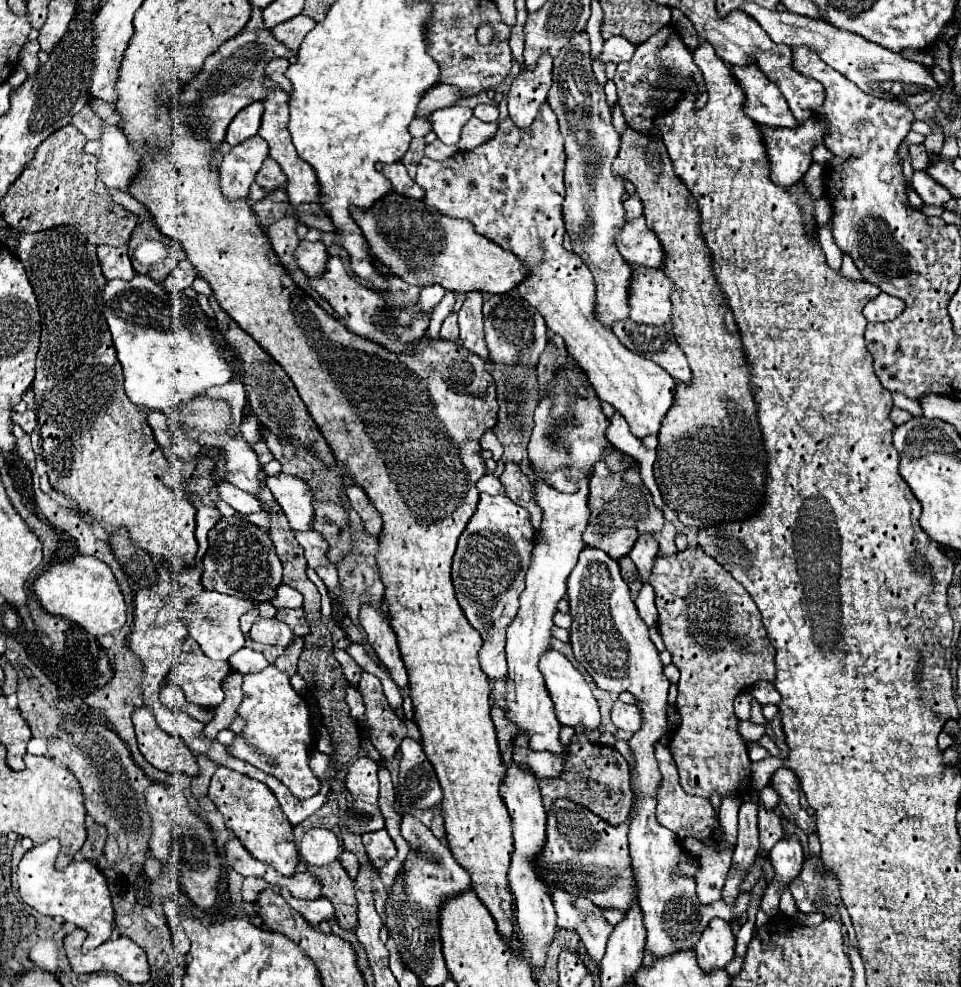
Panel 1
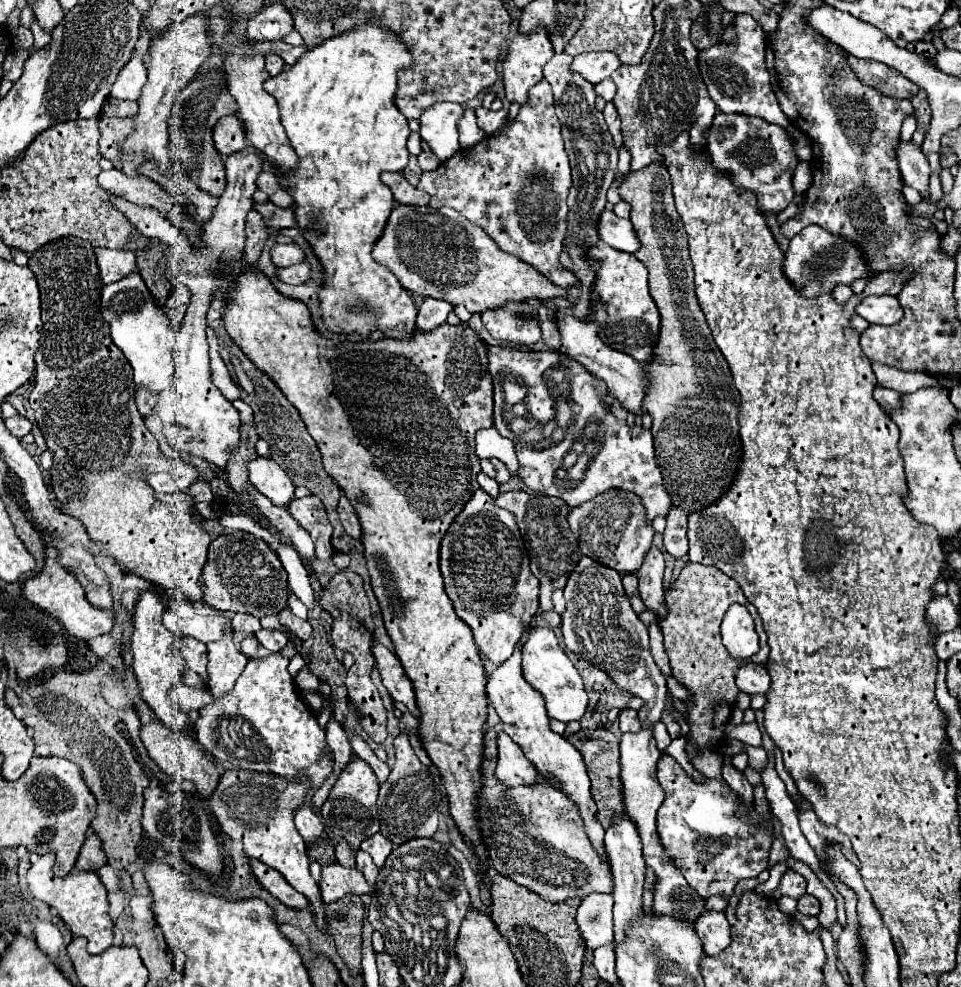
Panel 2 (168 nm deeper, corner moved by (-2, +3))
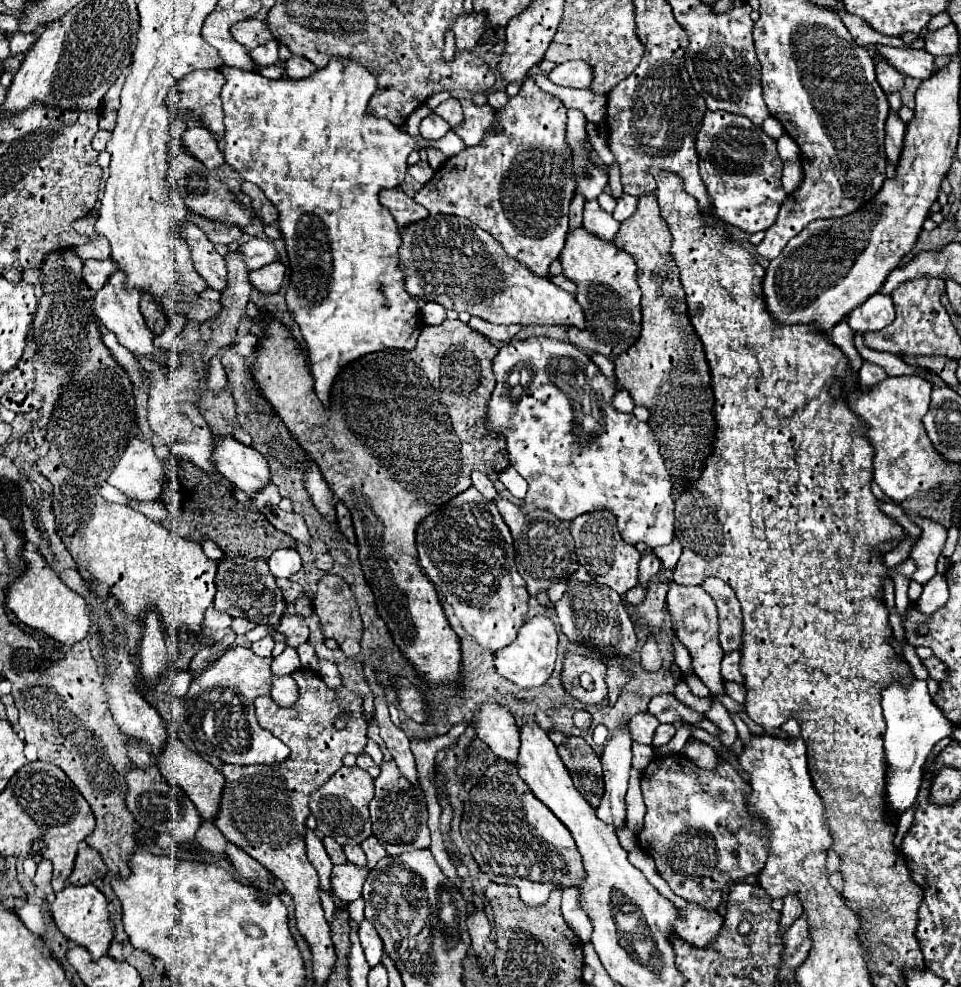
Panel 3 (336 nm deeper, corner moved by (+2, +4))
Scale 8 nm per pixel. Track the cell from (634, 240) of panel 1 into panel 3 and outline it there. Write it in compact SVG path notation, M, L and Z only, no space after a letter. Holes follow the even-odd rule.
M590 200L590 202L586 202L586 206L584 206L584 228L586 228L590 234L594 234L594 236L598 236L598 238L602 238L602 240L606 240L606 242L612 242L614 236L616 236L618 230L620 230L620 222L616 222L616 220L612 218L612 214L604 212L604 210L598 206L596 200Z

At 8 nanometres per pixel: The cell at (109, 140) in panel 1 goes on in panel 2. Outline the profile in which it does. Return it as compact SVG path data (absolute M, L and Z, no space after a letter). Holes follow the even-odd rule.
M112 169L112 171L102 171L98 175L98 183L108 193L124 197L126 201L132 201L136 205L152 207L152 209L160 211L166 219L170 219L172 225L178 227L182 209L176 205L174 197L166 189L162 189L156 181L150 181L144 175L128 177L122 171Z

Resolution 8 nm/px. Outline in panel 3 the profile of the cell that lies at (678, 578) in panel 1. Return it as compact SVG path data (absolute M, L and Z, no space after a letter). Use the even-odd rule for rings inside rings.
M706 578L702 584L702 590L708 592L716 606L718 606L718 640L720 648L724 654L730 654L734 650L742 648L742 634L744 634L744 624L742 624L742 610L740 602L734 594L734 590L720 578Z

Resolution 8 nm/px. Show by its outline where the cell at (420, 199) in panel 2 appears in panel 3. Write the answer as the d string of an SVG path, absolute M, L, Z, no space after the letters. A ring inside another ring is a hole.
M400 186L382 190L380 202L390 208L398 226L406 226L410 222L416 222L416 220L422 220L428 216L428 210L424 206L420 206L418 202L414 202L414 198L410 198L408 194L404 194L404 190Z

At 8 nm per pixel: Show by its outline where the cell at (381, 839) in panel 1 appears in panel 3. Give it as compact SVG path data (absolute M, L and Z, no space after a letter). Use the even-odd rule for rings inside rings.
M374 836L366 838L360 846L362 846L362 850L364 850L366 858L368 858L368 868L374 868L374 866L376 866L376 862L378 862L380 858L384 858L384 856L386 856L384 846L382 846Z

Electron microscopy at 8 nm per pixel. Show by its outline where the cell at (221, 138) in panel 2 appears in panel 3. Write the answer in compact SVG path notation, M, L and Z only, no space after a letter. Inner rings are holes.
M190 126L182 136L182 144L190 154L198 156L206 168L220 168L224 164L224 152L220 150L218 140L204 126Z

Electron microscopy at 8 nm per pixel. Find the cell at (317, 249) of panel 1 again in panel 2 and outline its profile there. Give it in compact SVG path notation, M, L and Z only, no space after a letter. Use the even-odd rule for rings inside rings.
M288 243L288 245L274 245L270 249L270 259L276 267L290 267L294 263L300 263L304 259L304 253L298 245Z

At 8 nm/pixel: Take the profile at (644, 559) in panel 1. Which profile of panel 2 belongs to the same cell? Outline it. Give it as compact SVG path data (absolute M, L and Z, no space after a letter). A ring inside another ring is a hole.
M652 547L646 555L644 565L636 573L636 577L638 577L638 595L644 601L646 609L656 613L658 621L666 617L662 573L664 573L664 557L656 547Z

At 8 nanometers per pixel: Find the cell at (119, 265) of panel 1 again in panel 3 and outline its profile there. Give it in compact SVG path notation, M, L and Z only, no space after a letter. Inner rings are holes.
M106 258L106 260L84 260L84 280L86 284L92 288L92 290L100 290L106 280L118 272L118 264L112 262L112 258Z

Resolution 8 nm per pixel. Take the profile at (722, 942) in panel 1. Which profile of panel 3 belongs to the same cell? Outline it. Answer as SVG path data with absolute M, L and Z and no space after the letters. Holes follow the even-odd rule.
M690 904L680 914L682 918L678 918L678 936L698 948L712 944L724 924L718 912L708 912L698 904Z

